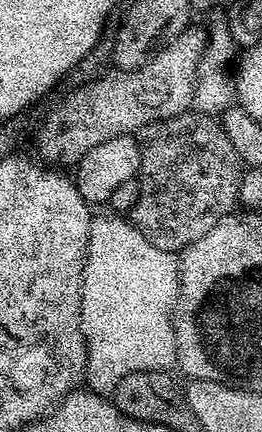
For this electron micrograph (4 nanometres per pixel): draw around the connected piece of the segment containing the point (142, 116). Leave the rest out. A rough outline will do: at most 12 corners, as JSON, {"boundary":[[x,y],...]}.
{"boundary":[[189,25],[137,69],[76,86],[40,125],[44,164],[184,114],[207,48]]}

